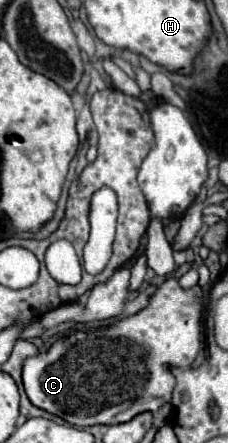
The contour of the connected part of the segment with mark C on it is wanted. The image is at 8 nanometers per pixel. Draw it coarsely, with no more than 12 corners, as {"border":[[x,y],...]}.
{"border":[[169,277],[115,325],[23,361],[29,401],[113,425],[169,401],[201,347],[201,287]]}

